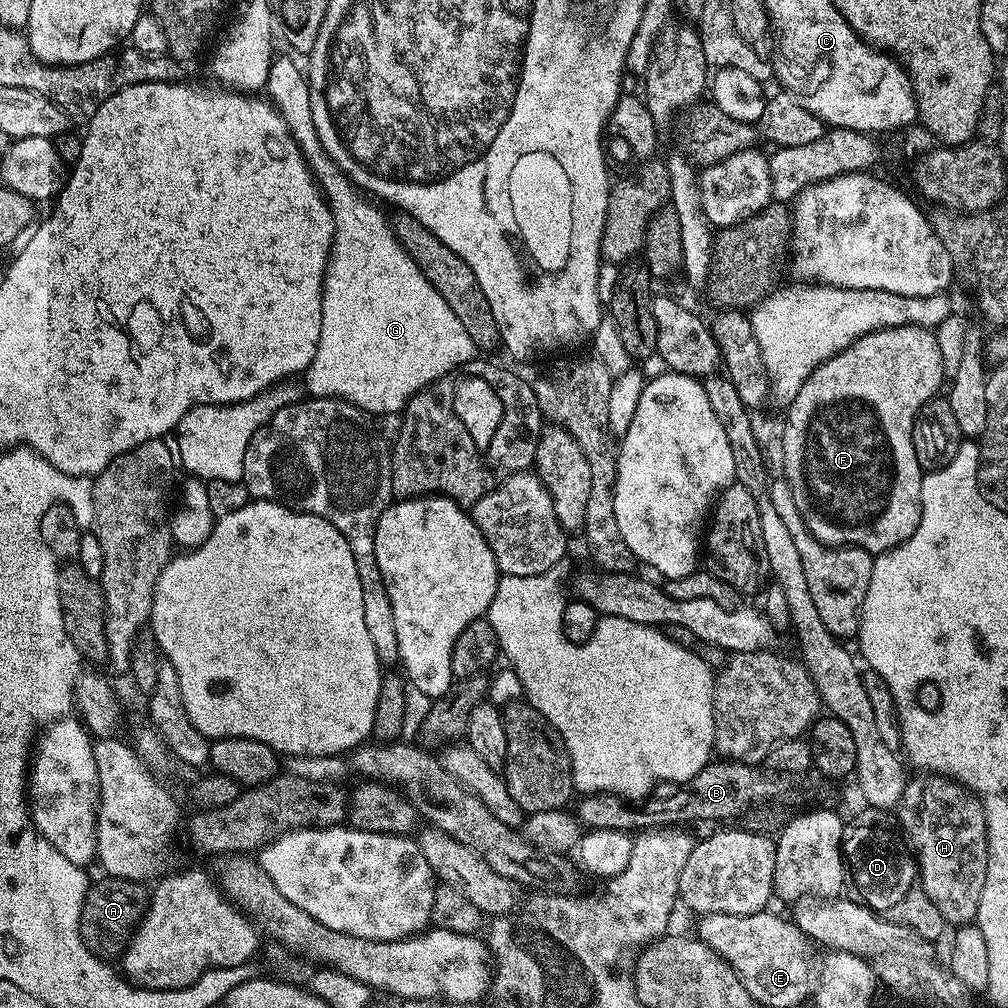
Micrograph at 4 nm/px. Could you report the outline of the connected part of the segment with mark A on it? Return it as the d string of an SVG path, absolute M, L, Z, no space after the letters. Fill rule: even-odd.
M103 879L97 884L95 881L86 894L80 915L80 936L95 956L112 962L115 961L115 956L117 959L123 953L129 940L135 935L144 919L144 913L148 911L150 896L145 885L135 880Z

